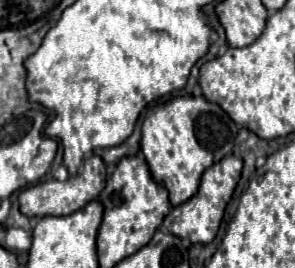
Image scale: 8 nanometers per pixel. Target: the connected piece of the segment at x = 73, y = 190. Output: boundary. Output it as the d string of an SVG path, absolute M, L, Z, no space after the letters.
M90 155L84 159L80 171L76 173L76 177L70 177L68 181L42 181L36 185L30 185L26 189L20 191L18 201L20 201L20 211L26 217L44 217L44 215L70 215L78 209L82 209L86 203L90 203L92 199L96 199L100 195L100 191L104 189L106 183L106 165L98 155Z

